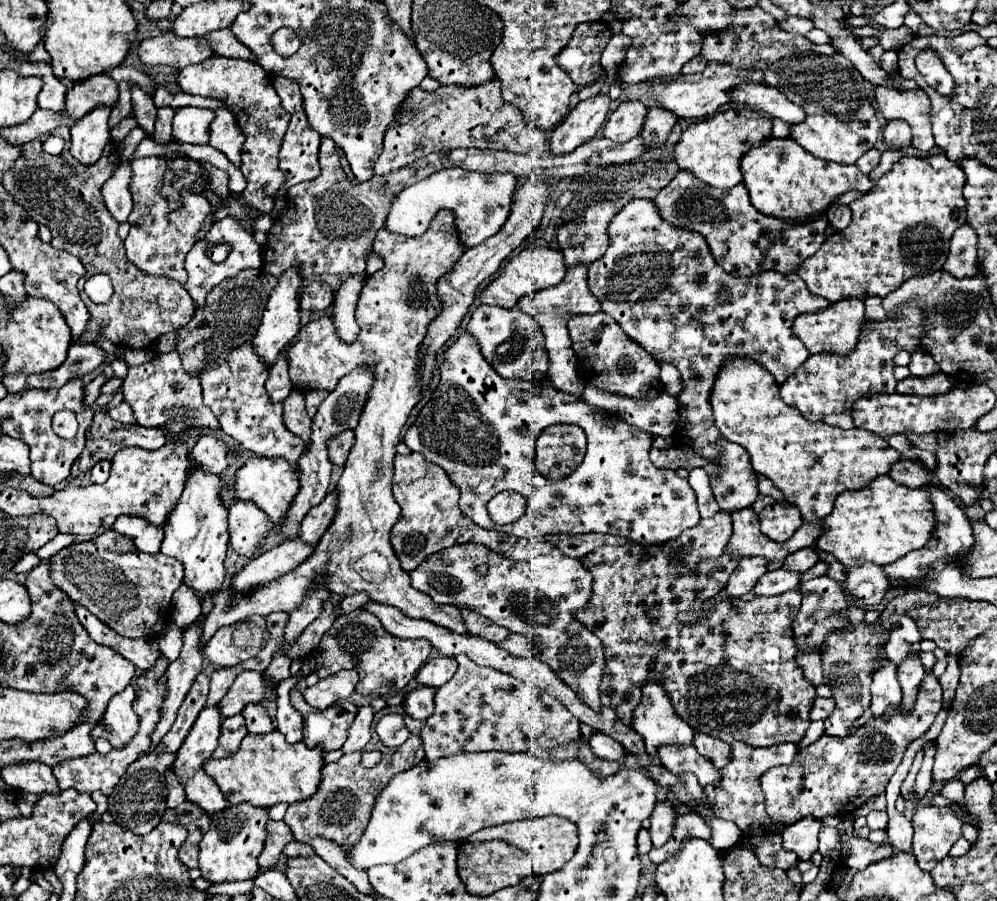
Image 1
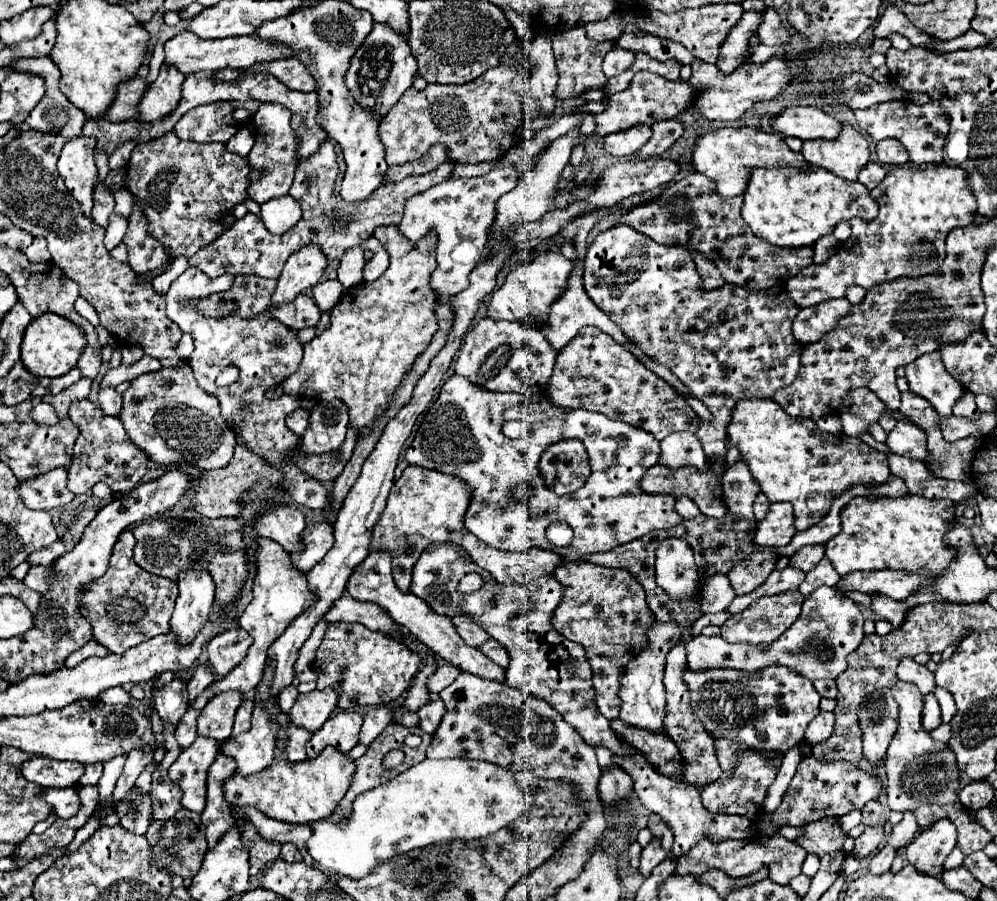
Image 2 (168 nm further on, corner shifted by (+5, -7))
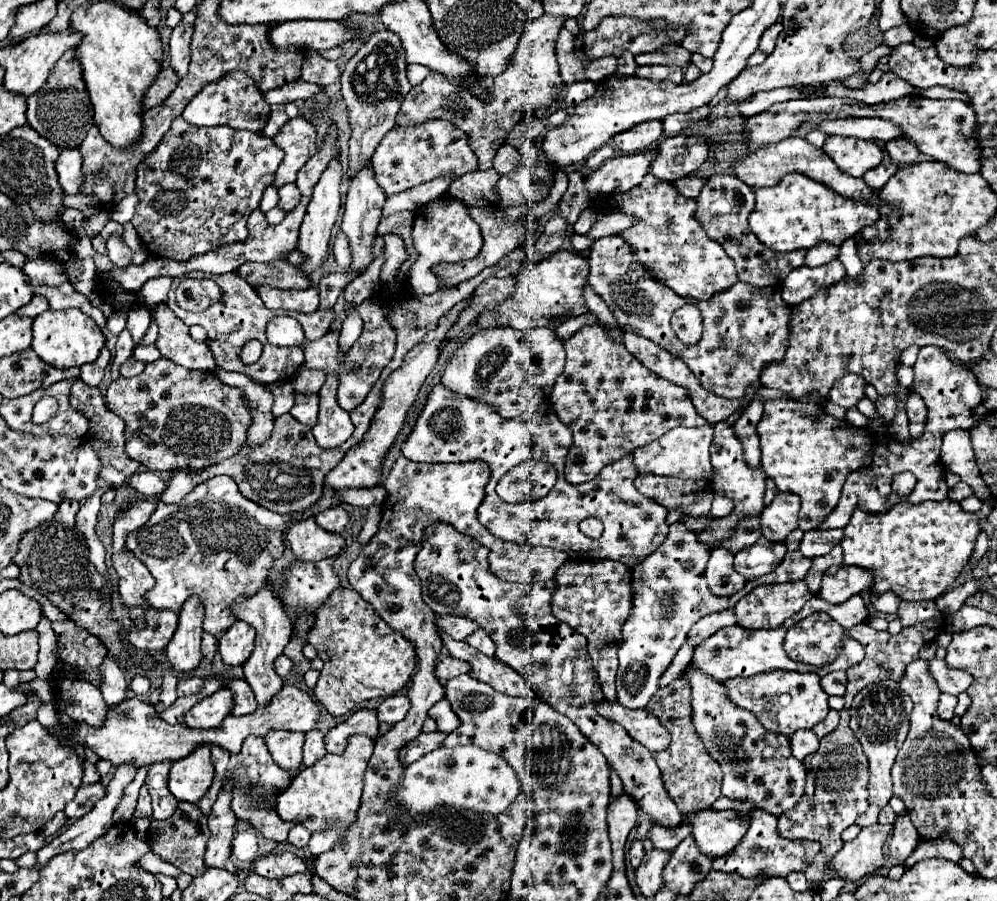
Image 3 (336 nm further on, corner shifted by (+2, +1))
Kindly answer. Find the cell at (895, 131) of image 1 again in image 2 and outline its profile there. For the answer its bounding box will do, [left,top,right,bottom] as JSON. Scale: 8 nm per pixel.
[877,138,909,166]

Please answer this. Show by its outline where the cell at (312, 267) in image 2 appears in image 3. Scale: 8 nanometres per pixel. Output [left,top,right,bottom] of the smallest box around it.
[298,158,342,274]

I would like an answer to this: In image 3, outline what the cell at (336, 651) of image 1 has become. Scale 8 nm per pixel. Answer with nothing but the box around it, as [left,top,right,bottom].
[308,588,418,716]

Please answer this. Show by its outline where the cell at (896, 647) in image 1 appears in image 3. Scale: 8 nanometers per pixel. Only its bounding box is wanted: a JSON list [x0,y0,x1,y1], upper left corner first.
[930,658,974,694]

